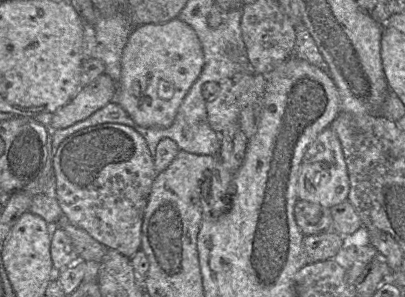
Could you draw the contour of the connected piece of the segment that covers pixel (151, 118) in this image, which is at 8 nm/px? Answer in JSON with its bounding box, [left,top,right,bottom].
[118,18,204,128]

